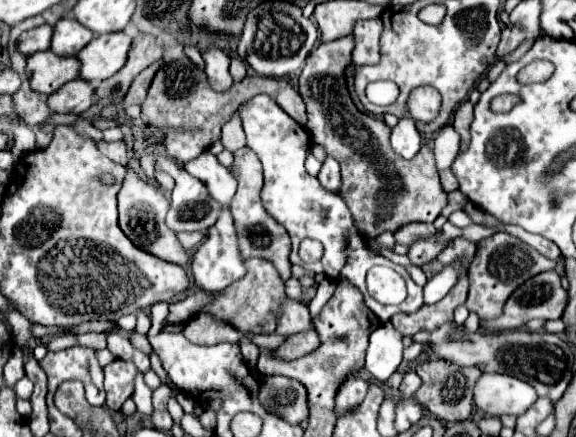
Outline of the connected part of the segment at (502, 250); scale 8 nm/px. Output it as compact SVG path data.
M498 232L490 238L484 238L478 242L478 256L470 266L470 294L466 300L466 308L470 312L476 312L482 320L496 318L500 316L502 306L512 294L512 290L516 290L524 280L554 268L556 268L556 260L538 254L532 246L524 244L522 240L510 234Z

